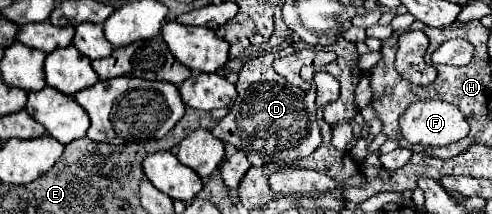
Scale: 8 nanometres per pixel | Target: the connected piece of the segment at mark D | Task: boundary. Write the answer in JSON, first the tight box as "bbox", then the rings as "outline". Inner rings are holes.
{"bbox":[212,54,322,166],"outline":[[[274,54],[248,60],[238,78],[238,98],[232,104],[228,116],[224,116],[212,130],[216,138],[236,146],[246,154],[252,166],[264,164],[290,164],[304,156],[310,156],[322,142],[320,128],[316,124],[316,84],[310,90],[300,90],[282,80],[272,70]]]}

